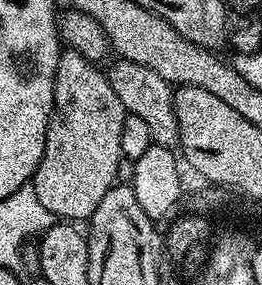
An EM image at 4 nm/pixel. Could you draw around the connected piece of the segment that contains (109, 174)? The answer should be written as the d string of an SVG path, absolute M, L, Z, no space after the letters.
M70 50L60 51L55 111L47 127L43 157L33 177L37 199L60 221L90 221L97 202L116 183L118 162L123 156L121 126L128 114L98 63Z

